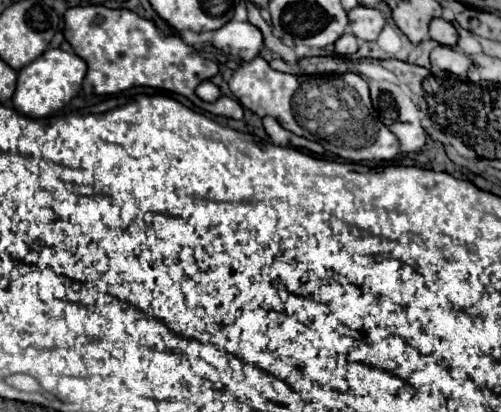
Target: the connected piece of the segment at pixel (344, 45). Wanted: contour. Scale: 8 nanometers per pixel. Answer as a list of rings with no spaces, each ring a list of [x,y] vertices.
[[[344,33],[336,43],[334,43],[334,51],[342,57],[352,55],[358,51],[358,39],[352,33]]]

